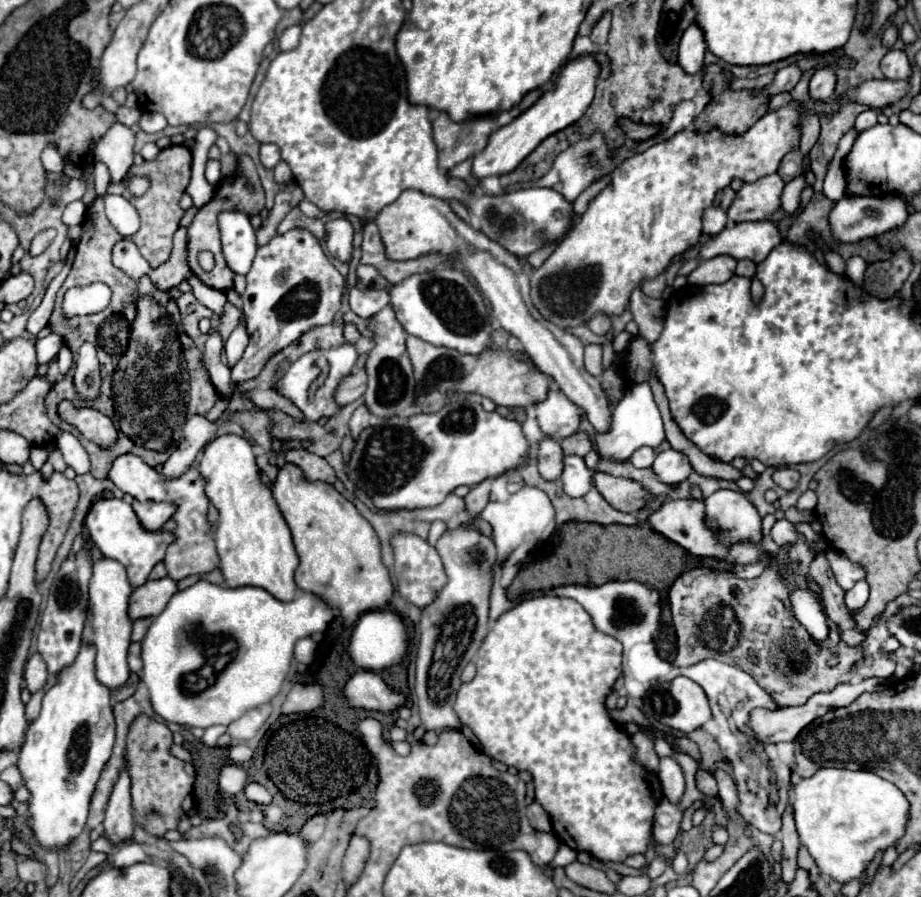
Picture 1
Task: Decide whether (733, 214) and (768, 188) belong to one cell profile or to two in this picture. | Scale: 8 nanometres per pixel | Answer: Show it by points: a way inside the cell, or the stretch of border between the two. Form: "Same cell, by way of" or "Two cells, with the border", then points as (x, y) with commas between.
Same cell, by way of (766, 189)

